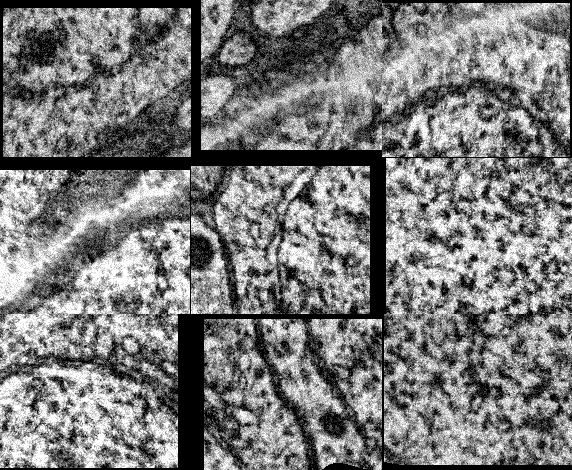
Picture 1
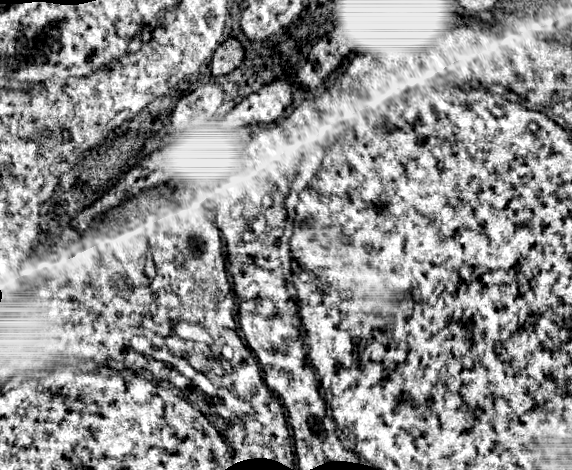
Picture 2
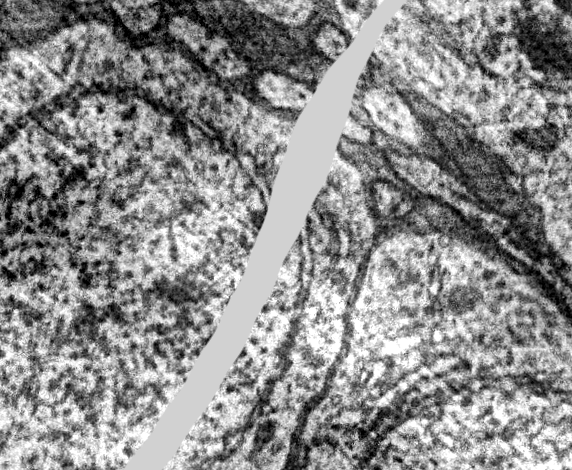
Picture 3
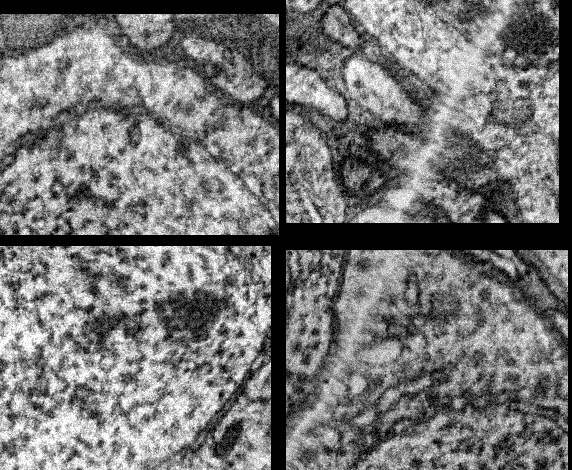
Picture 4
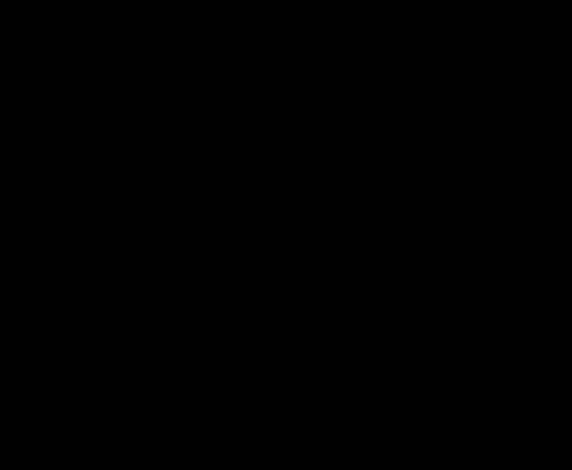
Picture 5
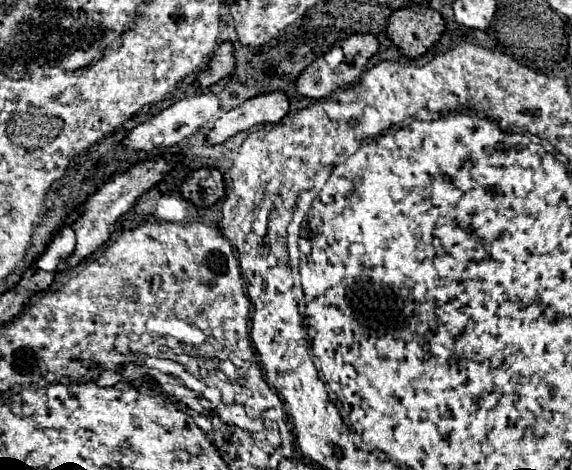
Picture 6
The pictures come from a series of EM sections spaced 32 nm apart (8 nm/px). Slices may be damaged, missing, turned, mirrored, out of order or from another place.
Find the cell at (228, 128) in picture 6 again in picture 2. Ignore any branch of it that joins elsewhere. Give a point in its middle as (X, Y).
(267, 105)

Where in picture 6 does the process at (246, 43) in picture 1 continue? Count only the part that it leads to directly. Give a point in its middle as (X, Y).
(224, 63)

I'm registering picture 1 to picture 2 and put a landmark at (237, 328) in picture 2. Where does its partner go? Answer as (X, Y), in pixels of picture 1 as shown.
(258, 336)

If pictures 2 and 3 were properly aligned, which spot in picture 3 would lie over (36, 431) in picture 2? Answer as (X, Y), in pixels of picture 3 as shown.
(556, 452)

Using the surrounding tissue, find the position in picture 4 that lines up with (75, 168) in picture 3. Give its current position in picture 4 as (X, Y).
(79, 187)

